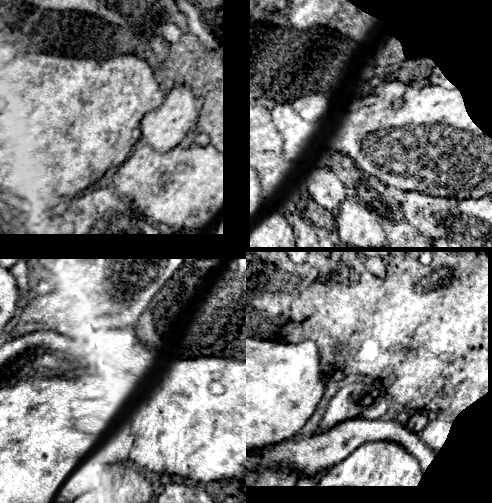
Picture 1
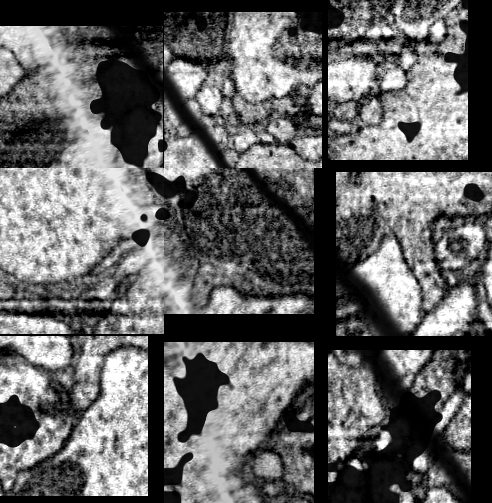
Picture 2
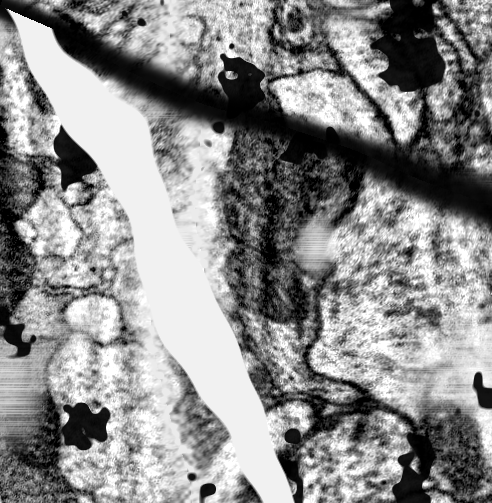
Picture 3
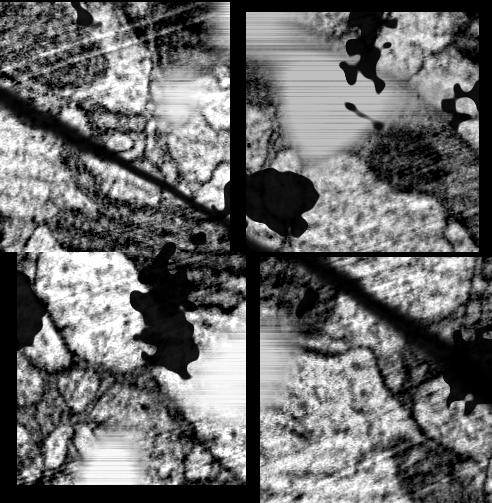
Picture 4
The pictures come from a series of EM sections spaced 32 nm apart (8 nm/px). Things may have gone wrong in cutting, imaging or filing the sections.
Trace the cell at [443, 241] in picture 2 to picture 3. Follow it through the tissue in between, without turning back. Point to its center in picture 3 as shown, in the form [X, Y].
[297, 17]

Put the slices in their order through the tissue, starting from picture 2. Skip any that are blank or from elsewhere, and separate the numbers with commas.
2, 3, 4, 1

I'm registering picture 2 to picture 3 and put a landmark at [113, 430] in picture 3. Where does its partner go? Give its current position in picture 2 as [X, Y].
[59, 200]

